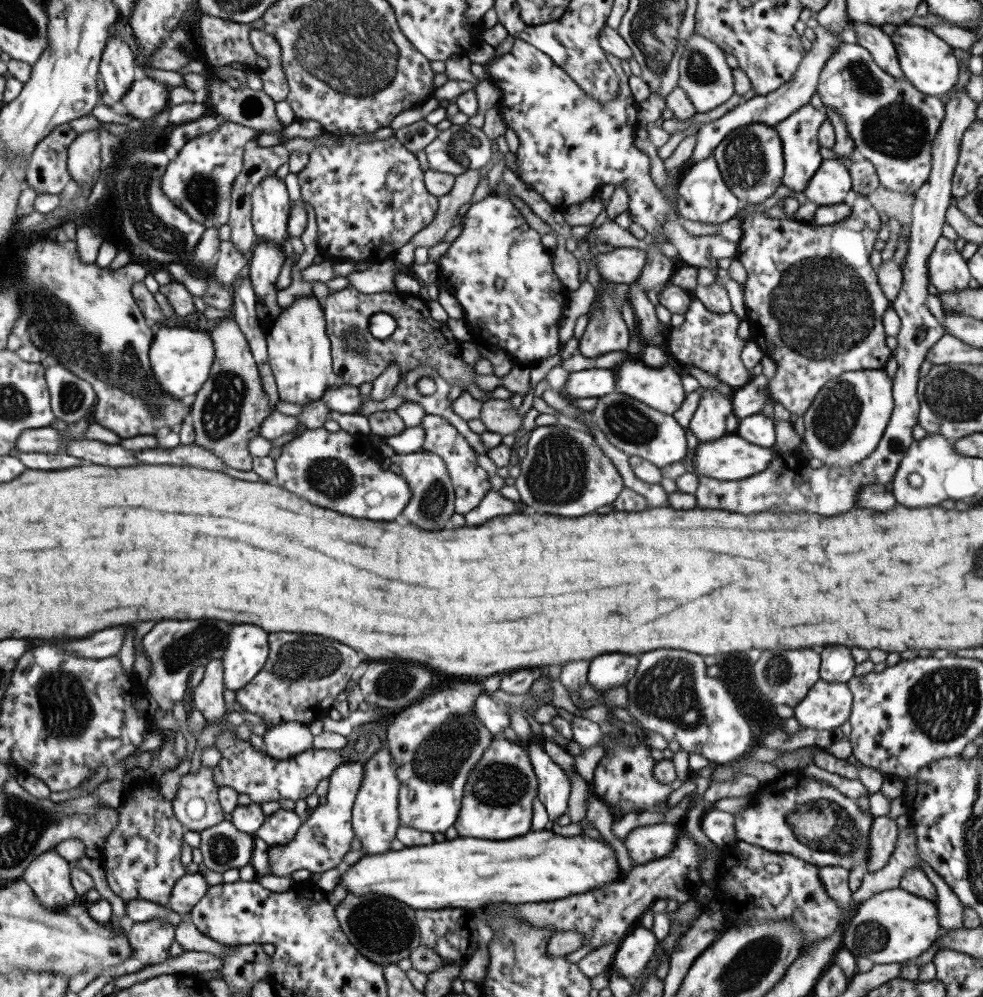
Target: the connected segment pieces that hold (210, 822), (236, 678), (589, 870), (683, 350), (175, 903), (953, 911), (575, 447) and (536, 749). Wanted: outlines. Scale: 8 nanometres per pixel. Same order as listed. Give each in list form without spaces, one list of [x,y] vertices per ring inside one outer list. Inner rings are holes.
[[[201,765],[197,772],[183,774],[179,778],[178,789],[175,798],[171,800],[174,818],[183,828],[200,831],[209,828],[223,820],[223,812],[218,802],[218,786],[212,777],[212,768]]]
[[[231,626],[220,658],[223,688],[235,692],[250,682],[263,668],[268,655],[267,635],[268,633],[257,626]]]
[[[549,830],[529,832],[521,838],[512,838],[507,842],[493,842],[480,838],[456,837],[441,842],[426,843],[421,846],[408,846],[397,852],[362,855],[354,864],[339,876],[340,884],[348,893],[382,894],[394,898],[409,908],[419,910],[439,910],[441,908],[474,909],[486,904],[495,903],[540,903],[554,901],[574,894],[587,893],[593,889],[601,889],[622,878],[619,872],[614,850],[605,843],[587,837],[582,832],[573,837],[563,837]]]
[[[693,297],[688,309],[684,312],[684,320],[679,328],[670,328],[664,336],[662,347],[680,364],[689,365],[689,368],[699,378],[717,379],[730,387],[742,387],[750,378],[743,367],[739,352],[750,338],[737,339],[737,328],[741,319],[732,311],[727,314],[715,314],[707,310],[700,300]]]
[[[199,871],[186,872],[173,885],[166,906],[169,906],[172,912],[184,916],[199,902],[207,888],[208,884]]]
[[[920,859],[919,870],[925,873],[927,878],[933,878],[933,886],[936,890],[937,920],[940,928],[956,929],[962,926],[962,904],[947,886],[947,883],[927,864]]]
[[[558,424],[534,427],[525,448],[525,456],[518,459],[519,476],[514,479],[514,487],[519,494],[519,501],[530,506],[535,513],[569,518],[580,517],[611,504],[624,488],[621,476],[617,473],[613,463],[594,443],[593,437],[583,431]]]
[[[529,739],[522,743],[536,776],[536,797],[543,804],[548,821],[556,822],[566,813],[570,793],[568,776],[543,751],[543,746]]]

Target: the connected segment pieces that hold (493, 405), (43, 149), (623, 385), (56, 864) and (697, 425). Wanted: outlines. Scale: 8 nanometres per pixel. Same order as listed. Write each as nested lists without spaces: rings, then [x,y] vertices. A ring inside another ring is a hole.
[[[502,399],[483,401],[478,419],[489,432],[495,432],[501,436],[512,434],[521,428],[522,419],[512,405],[511,401]]]
[[[65,123],[37,142],[28,157],[25,185],[37,194],[58,195],[71,179],[66,171],[66,150],[76,135]]]
[[[627,358],[612,370],[616,376],[615,388],[663,414],[672,415],[681,406],[685,398],[686,393],[681,387],[680,375],[675,373],[667,364],[655,369],[643,365],[638,359]]]
[[[51,849],[38,854],[25,867],[21,879],[30,886],[42,907],[58,912],[80,900],[70,883],[70,867]]]
[[[703,385],[687,429],[698,438],[698,442],[717,440],[717,438],[728,434],[725,430],[725,421],[726,416],[731,413],[730,400],[726,399],[719,389]]]

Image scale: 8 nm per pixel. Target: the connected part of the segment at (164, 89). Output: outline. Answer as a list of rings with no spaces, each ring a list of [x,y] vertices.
[[[149,77],[134,80],[116,105],[121,113],[136,118],[136,126],[141,127],[144,120],[162,111],[168,102],[169,87]]]

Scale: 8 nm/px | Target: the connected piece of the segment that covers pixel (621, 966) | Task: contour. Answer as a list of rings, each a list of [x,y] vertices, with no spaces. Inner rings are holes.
[[[636,924],[618,943],[611,962],[613,970],[627,980],[634,981],[652,958],[656,941],[651,929]]]

